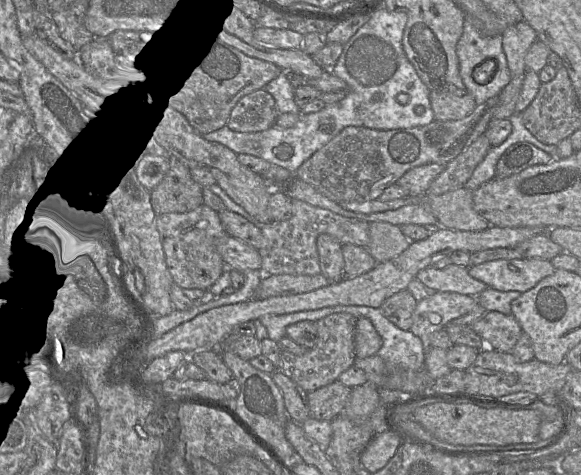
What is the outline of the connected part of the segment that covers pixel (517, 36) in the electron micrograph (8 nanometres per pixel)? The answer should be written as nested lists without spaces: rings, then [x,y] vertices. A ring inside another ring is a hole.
[[[524,20],[507,27],[502,33],[502,47],[506,55],[511,79],[525,75],[525,56],[530,46],[538,40],[536,31]]]

